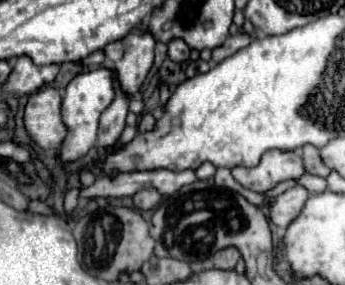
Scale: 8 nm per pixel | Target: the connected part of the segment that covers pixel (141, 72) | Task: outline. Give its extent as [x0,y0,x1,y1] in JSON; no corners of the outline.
[102,26,156,94]

